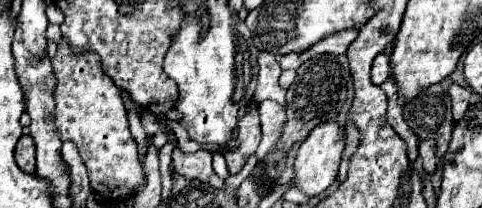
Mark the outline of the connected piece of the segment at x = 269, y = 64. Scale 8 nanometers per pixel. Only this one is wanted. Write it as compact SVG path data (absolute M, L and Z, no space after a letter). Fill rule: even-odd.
M261 53L259 55L259 85L255 91L255 101L261 103L265 99L275 99L281 105L285 103L285 89L279 87L279 75L281 67L273 53Z

